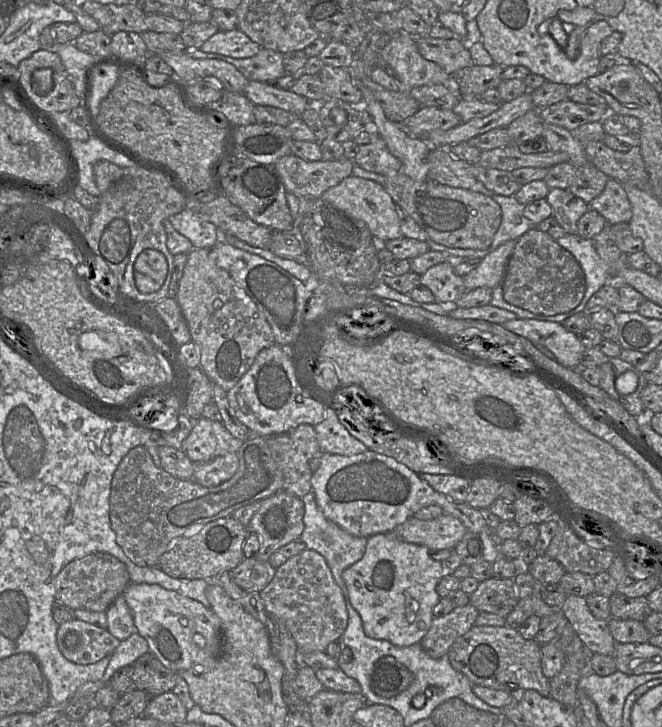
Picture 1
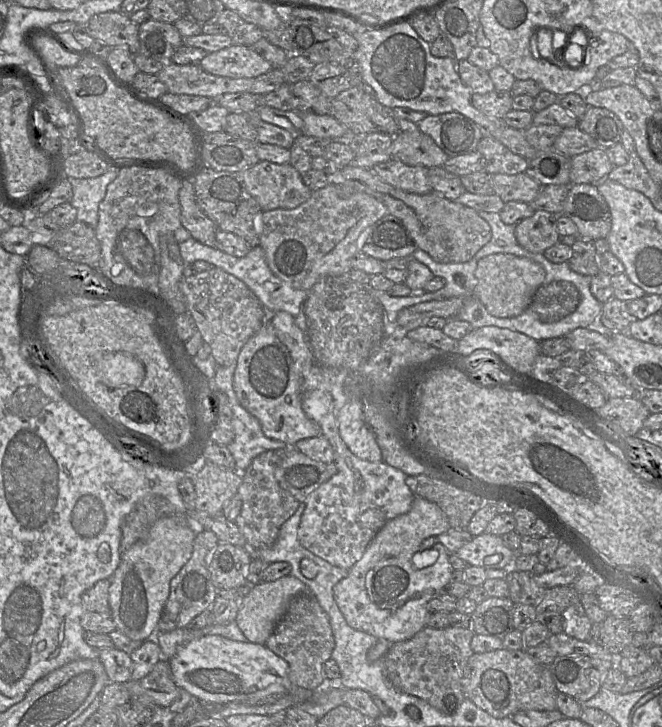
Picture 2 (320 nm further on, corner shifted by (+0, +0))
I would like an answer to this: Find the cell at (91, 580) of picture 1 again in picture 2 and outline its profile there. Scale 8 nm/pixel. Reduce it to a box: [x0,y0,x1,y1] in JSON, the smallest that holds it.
[81,579,116,634]

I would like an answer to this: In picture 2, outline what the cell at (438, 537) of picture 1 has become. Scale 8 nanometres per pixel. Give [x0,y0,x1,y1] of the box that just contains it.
[454,533,515,569]

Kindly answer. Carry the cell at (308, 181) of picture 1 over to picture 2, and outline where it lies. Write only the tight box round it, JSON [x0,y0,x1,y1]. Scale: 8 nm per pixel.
[241,160,312,211]

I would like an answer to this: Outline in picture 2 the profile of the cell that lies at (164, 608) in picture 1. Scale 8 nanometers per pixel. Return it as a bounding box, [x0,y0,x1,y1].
[169,635,291,705]

